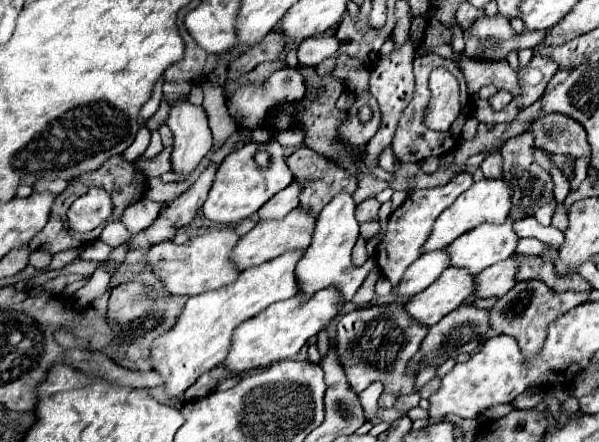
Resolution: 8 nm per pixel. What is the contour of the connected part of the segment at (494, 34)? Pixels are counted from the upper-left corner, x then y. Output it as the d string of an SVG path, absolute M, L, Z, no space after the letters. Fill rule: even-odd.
M482 16L468 32L464 32L464 54L468 58L478 58L480 62L502 62L512 50L534 48L546 36L548 30L526 30L514 34L506 16Z

